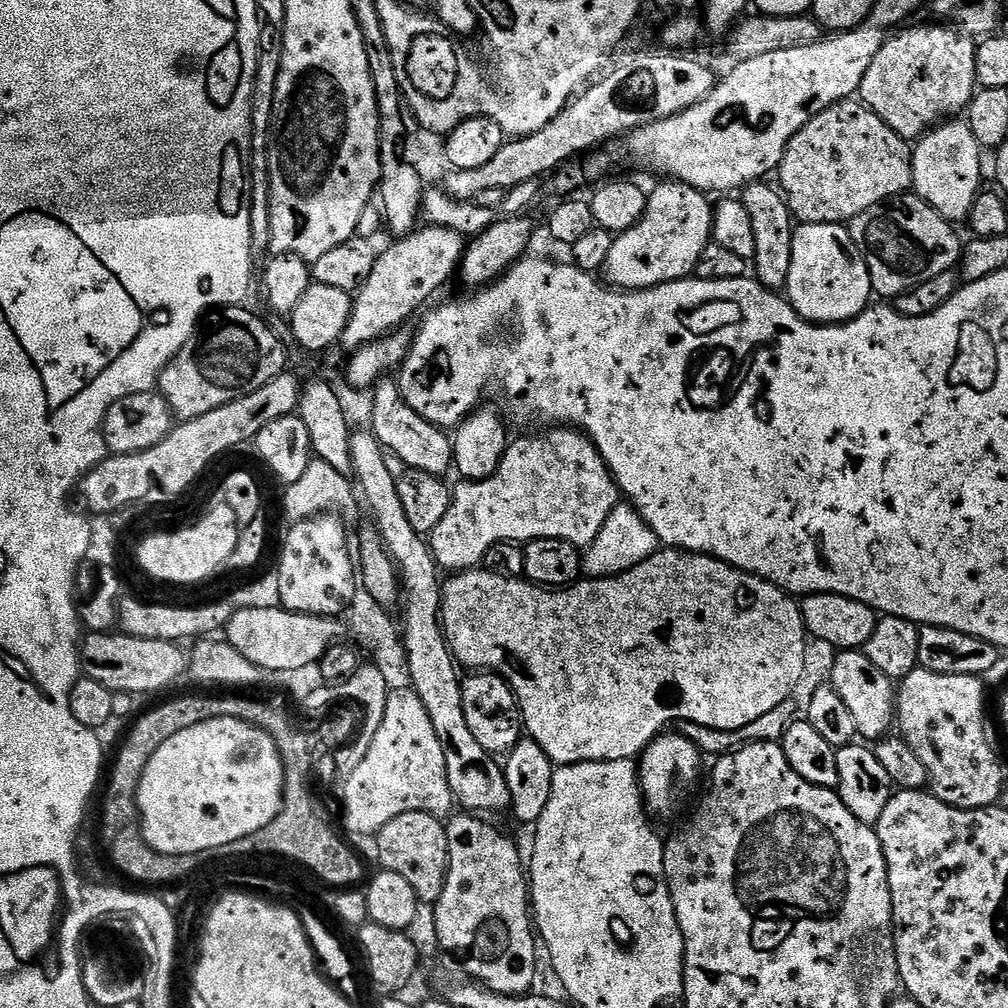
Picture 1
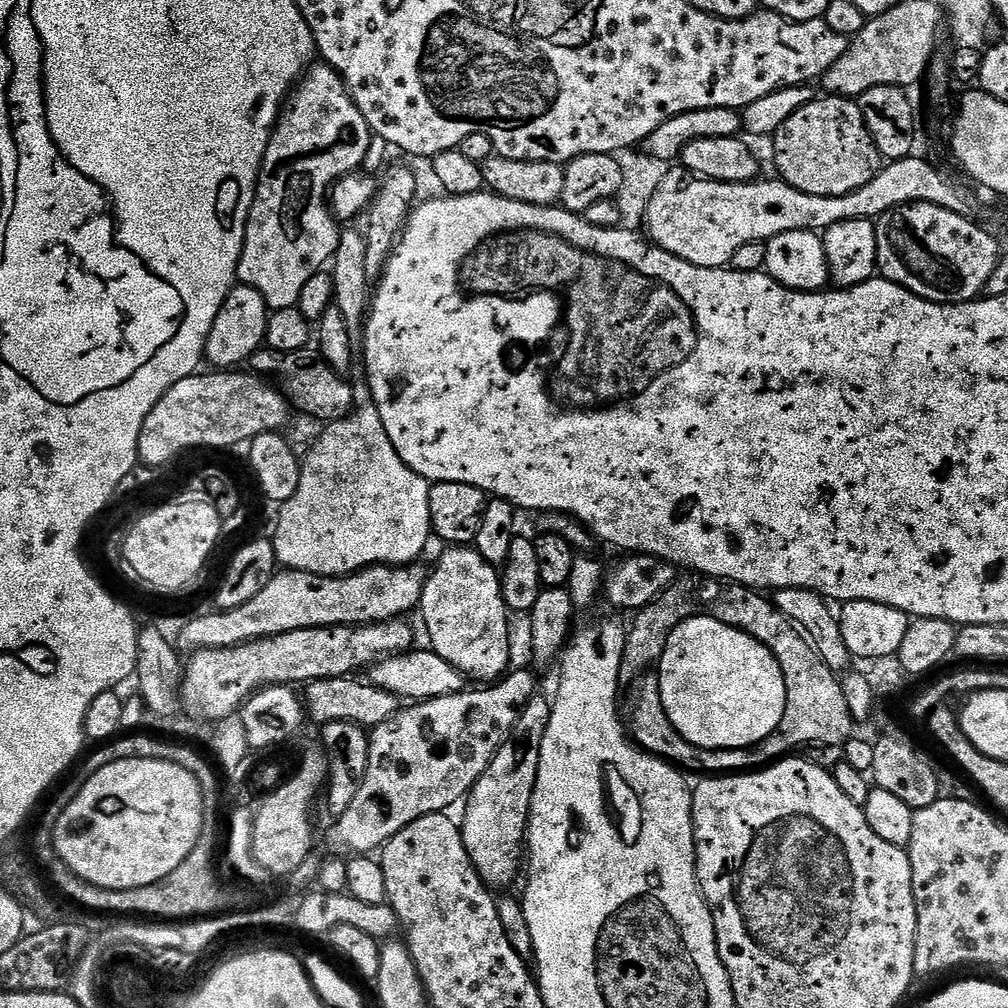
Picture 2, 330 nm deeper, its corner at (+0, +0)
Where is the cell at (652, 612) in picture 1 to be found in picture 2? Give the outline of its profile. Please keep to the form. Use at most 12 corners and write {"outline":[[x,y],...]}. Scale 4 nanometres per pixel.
{"outline":[[711,616],[674,629],[664,709],[694,746],[755,749],[786,686],[769,650]]}

